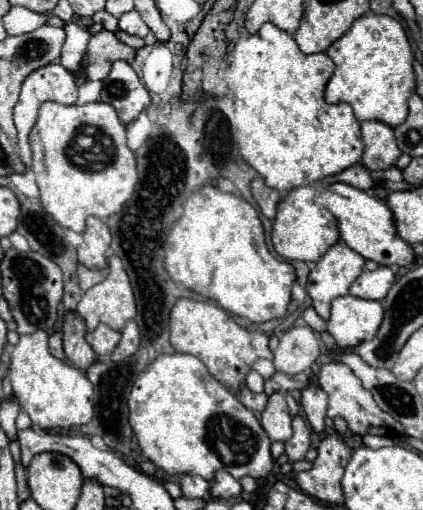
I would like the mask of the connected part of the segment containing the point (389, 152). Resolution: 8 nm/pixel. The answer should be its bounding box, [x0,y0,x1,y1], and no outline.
[361,120,401,172]

